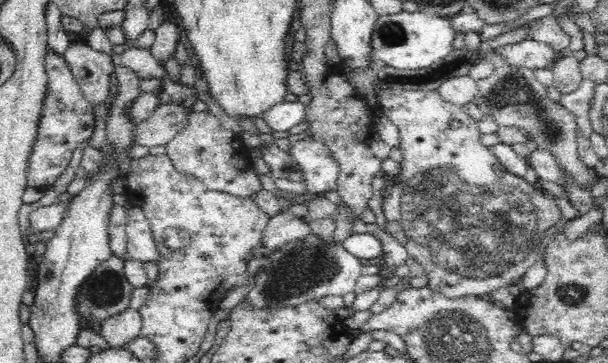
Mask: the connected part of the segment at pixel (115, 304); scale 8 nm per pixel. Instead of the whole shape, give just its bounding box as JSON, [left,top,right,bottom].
[77,254,133,329]

